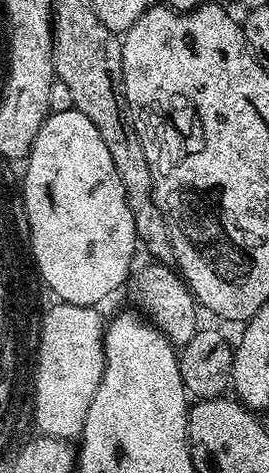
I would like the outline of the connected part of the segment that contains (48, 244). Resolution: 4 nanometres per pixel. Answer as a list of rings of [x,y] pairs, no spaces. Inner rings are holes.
[[[75,108],[70,111],[49,112],[34,139],[34,147],[28,153],[24,167],[22,192],[31,233],[31,260],[34,262],[34,269],[39,280],[41,282],[44,280],[52,288],[53,295],[56,296],[53,298],[59,299],[63,304],[99,306],[101,304],[99,301],[103,297],[110,296],[127,279],[128,272],[130,272],[130,277],[133,272],[132,256],[135,255],[136,249],[138,253],[138,242],[134,227],[134,215],[130,215],[130,207],[126,203],[126,191],[122,187],[122,179],[118,179],[118,171],[114,171],[114,159],[110,159],[110,151],[106,151],[106,143],[102,143],[102,135],[98,135],[98,127],[94,127],[94,123],[90,123],[90,119],[86,119],[86,115],[82,115]]]

